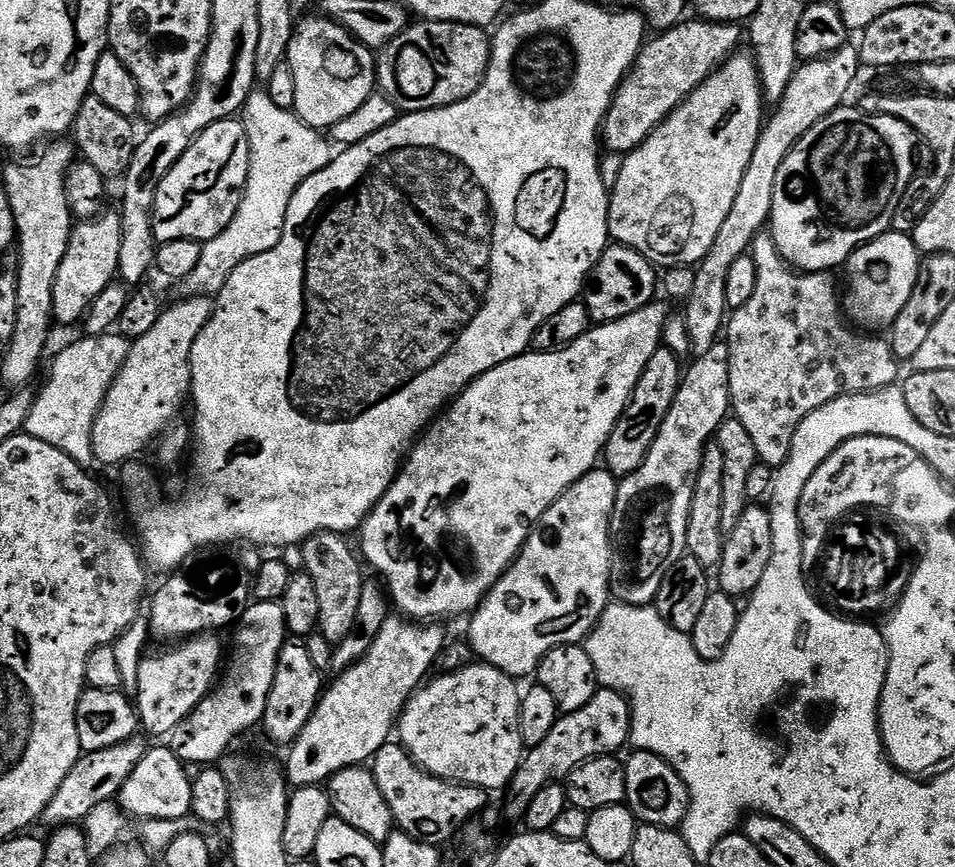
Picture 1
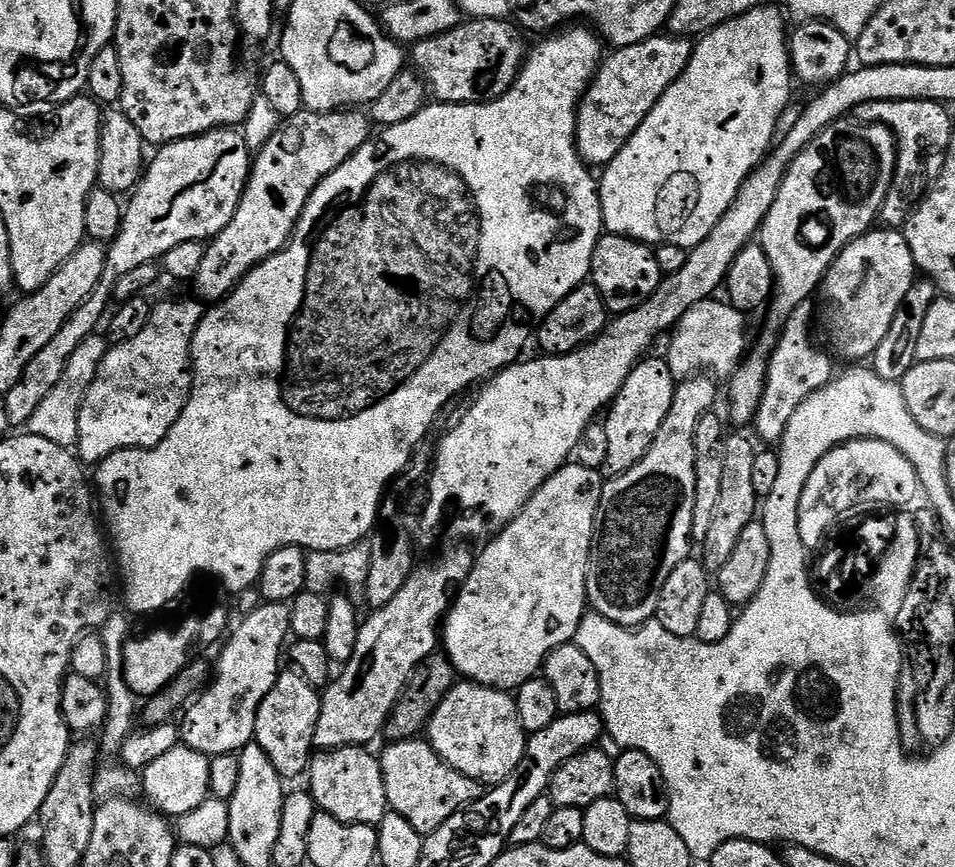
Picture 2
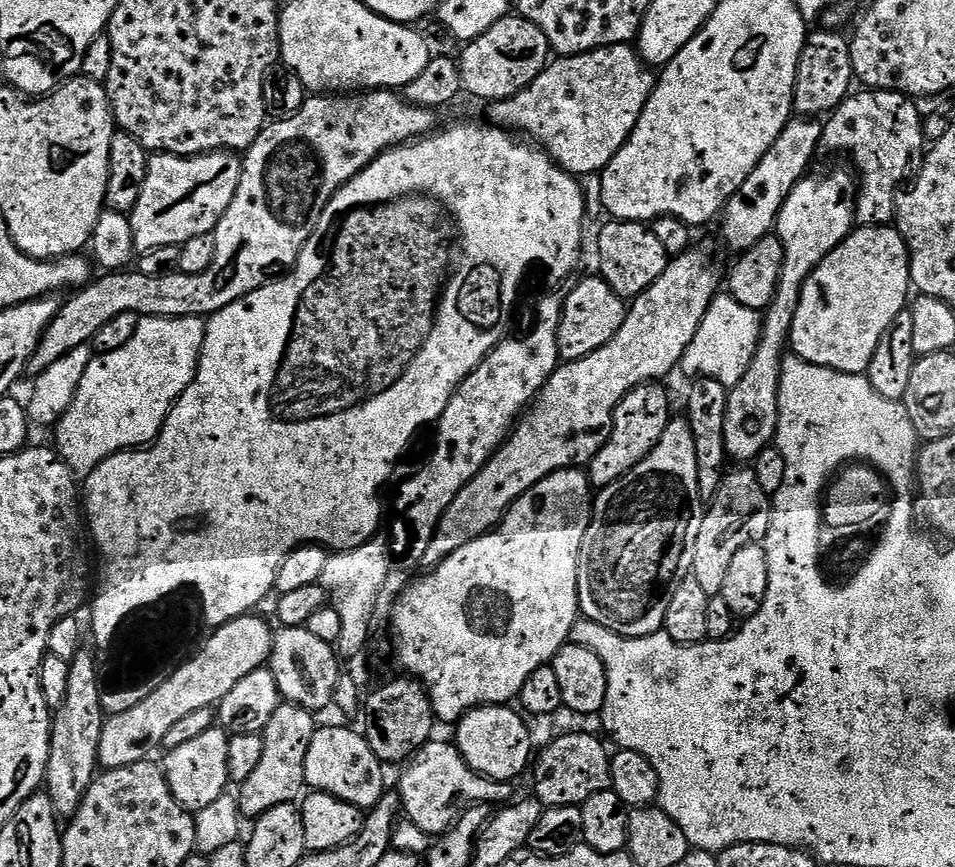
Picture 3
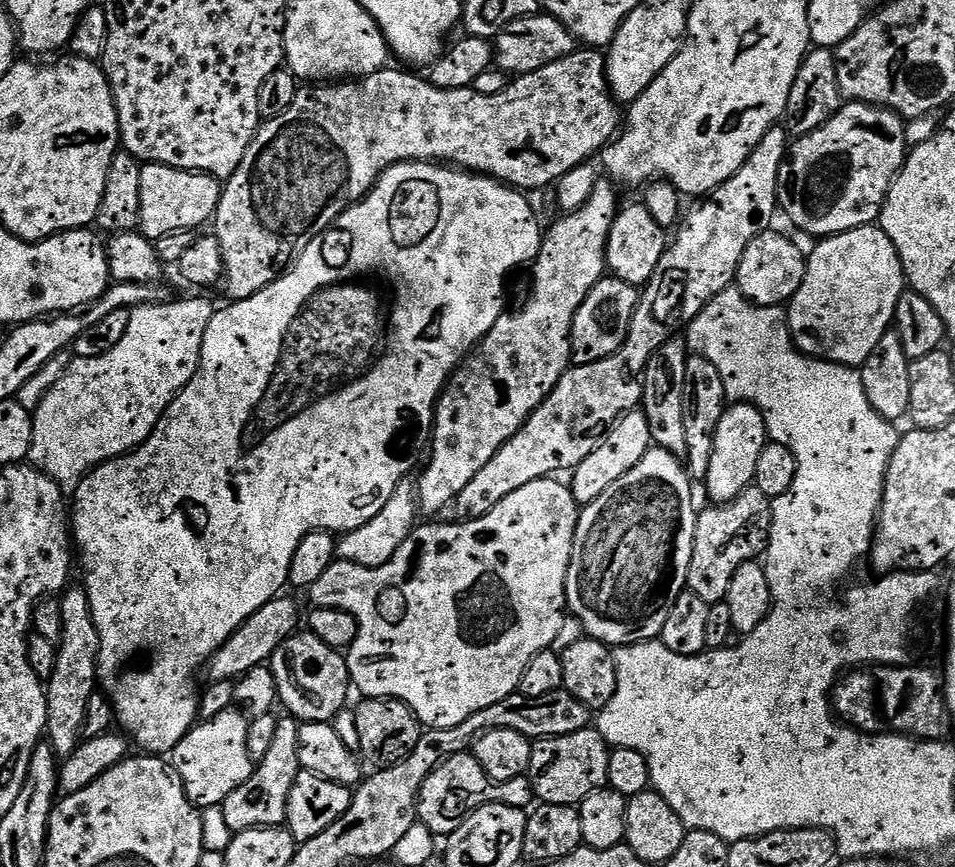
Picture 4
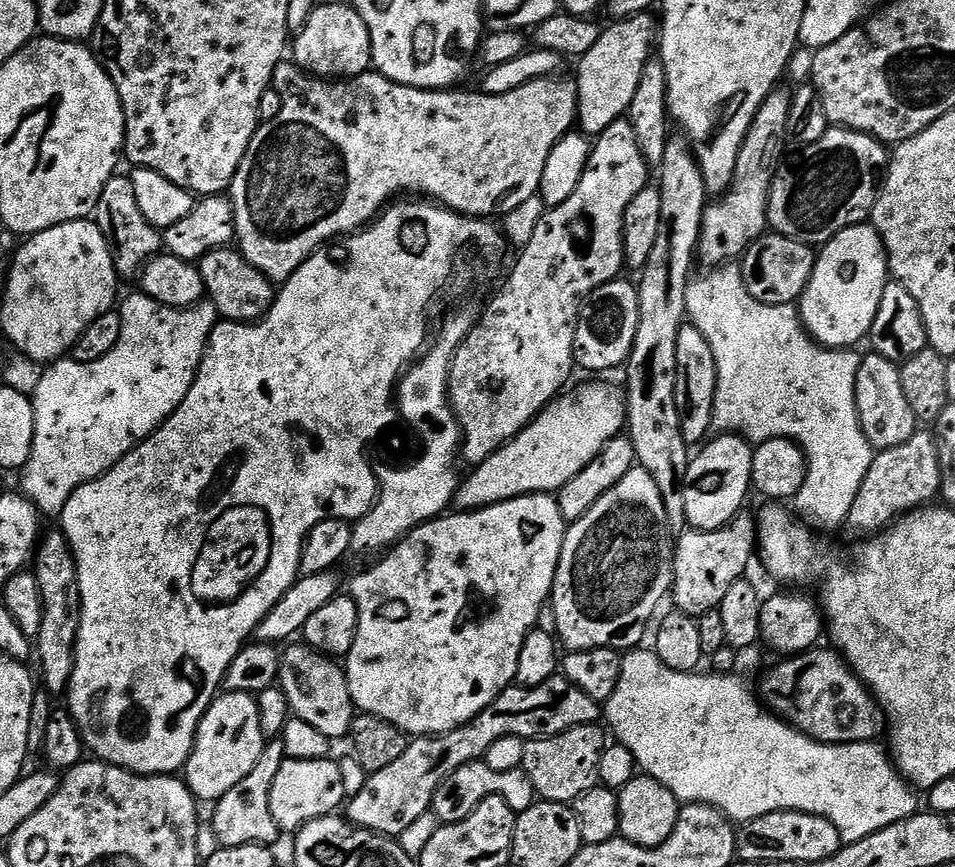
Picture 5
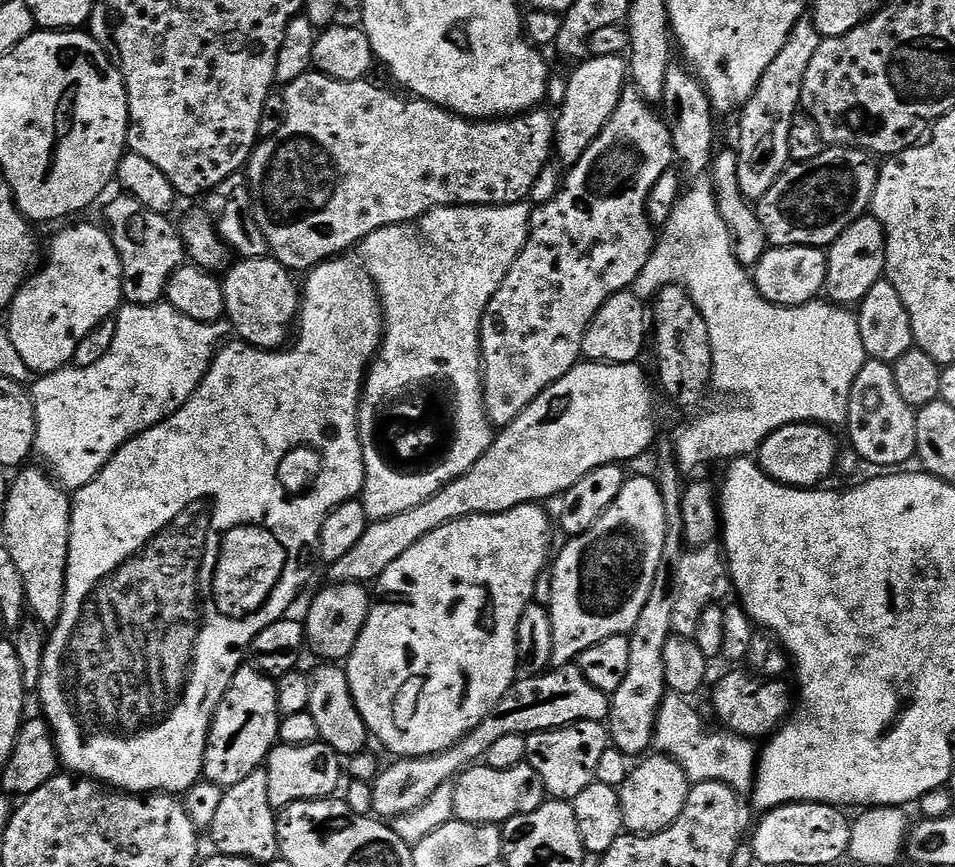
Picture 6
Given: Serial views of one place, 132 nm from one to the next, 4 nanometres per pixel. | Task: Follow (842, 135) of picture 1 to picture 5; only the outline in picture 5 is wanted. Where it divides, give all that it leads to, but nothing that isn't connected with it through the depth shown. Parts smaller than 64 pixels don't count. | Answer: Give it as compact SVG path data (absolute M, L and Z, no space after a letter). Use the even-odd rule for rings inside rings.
M720 434L715 438L709 439L697 451L701 452L689 459L684 479L688 528L703 532L725 528L734 517L741 515L743 508L740 507L752 488L753 445L739 434Z

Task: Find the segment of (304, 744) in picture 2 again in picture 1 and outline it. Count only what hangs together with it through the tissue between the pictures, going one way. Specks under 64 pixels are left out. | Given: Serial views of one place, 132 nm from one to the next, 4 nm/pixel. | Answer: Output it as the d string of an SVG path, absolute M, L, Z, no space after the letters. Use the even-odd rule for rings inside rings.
M284 643L278 654L278 670L274 670L274 686L270 686L270 694L266 698L266 714L262 721L262 729L274 743L290 746L298 738L298 734L302 734L325 691L324 679L318 666L314 666L314 661L310 658L307 643Z

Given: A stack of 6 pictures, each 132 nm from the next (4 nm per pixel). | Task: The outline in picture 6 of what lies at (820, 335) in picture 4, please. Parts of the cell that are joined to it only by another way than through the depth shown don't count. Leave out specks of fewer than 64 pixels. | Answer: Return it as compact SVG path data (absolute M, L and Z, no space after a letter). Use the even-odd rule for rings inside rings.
M865 214L853 222L849 228L827 249L828 283L826 296L833 304L856 306L866 294L870 294L870 286L884 276L884 228L875 216Z

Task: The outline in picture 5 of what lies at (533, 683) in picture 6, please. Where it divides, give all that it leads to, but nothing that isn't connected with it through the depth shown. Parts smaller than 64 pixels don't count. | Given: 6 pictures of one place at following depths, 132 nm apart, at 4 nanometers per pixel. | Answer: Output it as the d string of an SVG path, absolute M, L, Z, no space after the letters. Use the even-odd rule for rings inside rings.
M563 674L552 676L546 682L542 682L542 686L533 688L509 686L470 723L463 724L460 728L449 732L443 732L440 736L415 737L408 743L406 750L402 750L402 755L398 759L387 764L383 770L371 773L366 786L362 786L362 791L354 794L347 801L347 819L351 820L356 827L376 832L379 836L399 838L402 830L407 830L413 822L418 822L418 818L422 818L422 814L430 811L432 799L438 786L442 786L442 782L446 782L446 778L450 778L450 774L454 774L454 770L458 770L458 766L466 766L476 760L483 760L488 747L493 742L498 742L498 738L517 736L527 742L538 740L541 736L557 736L571 728L595 724L601 719L601 716L602 708L598 701L590 698L590 694L585 694L583 690L578 690L578 686L574 686L574 682L570 682Z

